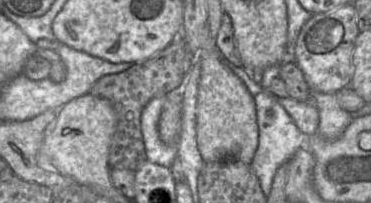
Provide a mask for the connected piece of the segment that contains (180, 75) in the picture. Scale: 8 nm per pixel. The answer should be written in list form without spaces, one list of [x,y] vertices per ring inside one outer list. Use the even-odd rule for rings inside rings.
[[[181,29],[180,35],[177,33],[164,50],[147,60],[132,64],[125,71],[106,75],[94,83],[89,93],[107,99],[112,104],[116,115],[116,127],[108,157],[110,169],[128,169],[136,172],[147,161],[141,132],[142,111],[153,98],[165,96],[178,89],[190,66],[191,60]]]

